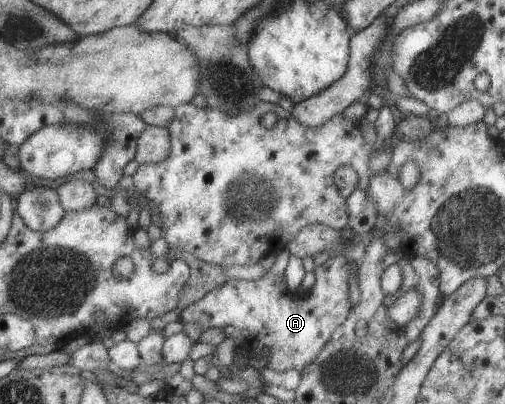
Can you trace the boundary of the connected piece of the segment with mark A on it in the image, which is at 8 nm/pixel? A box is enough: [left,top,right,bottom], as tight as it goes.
[180,248,350,377]

